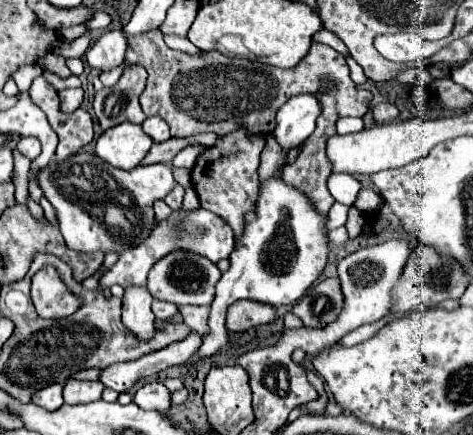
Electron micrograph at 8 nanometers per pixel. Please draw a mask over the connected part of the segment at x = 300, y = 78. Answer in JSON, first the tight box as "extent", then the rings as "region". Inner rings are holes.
{"extent":[101,30,371,214],"region":[[[159,30],[143,32],[139,36],[131,36],[125,52],[125,62],[117,68],[101,72],[104,87],[114,86],[130,64],[143,64],[149,72],[147,88],[143,90],[139,101],[147,116],[161,116],[169,128],[171,136],[191,136],[197,132],[213,132],[227,134],[237,128],[237,124],[245,124],[249,132],[269,134],[275,128],[275,112],[285,104],[291,96],[297,94],[313,94],[319,100],[321,114],[317,120],[315,132],[303,142],[299,156],[293,164],[283,169],[283,179],[291,187],[299,188],[307,194],[315,208],[321,214],[327,214],[331,204],[335,202],[327,190],[327,178],[331,174],[331,162],[325,154],[325,142],[335,134],[335,122],[341,116],[363,116],[369,110],[371,92],[359,90],[355,82],[349,78],[349,66],[345,58],[327,48],[325,44],[313,42],[309,54],[295,68],[271,68],[269,64],[251,62],[247,58],[229,58],[221,52],[201,52],[199,56],[189,56],[185,52],[171,50],[165,46]],[[321,78],[331,78],[335,82],[333,92],[321,92]],[[311,175],[323,175],[323,180],[311,180]]]}

